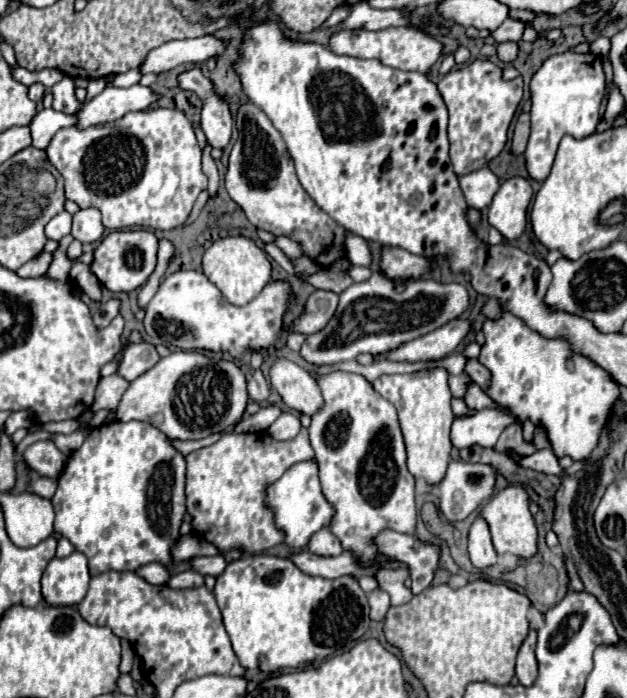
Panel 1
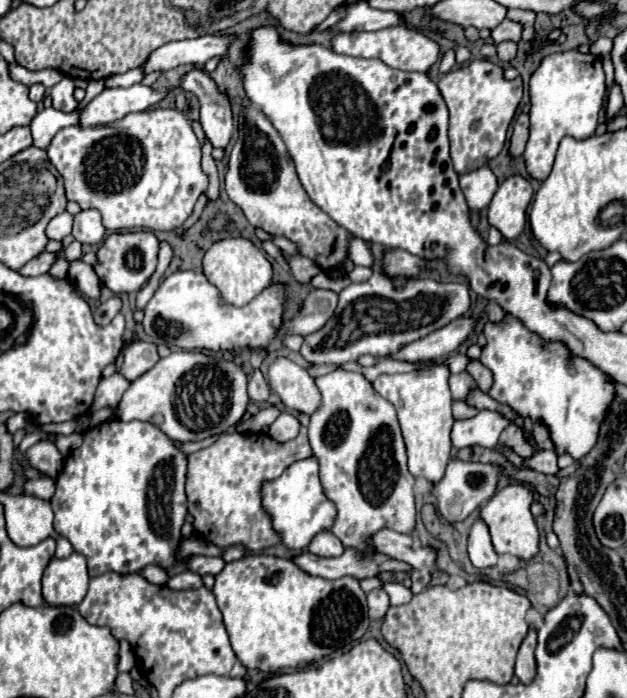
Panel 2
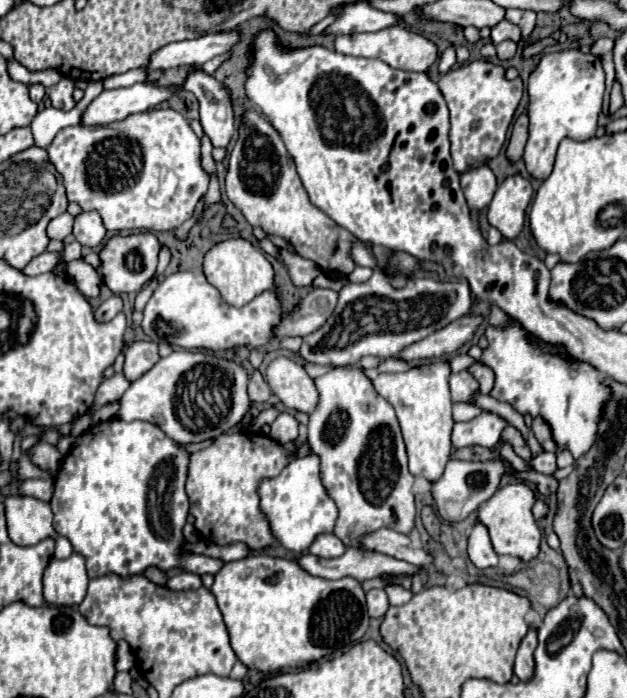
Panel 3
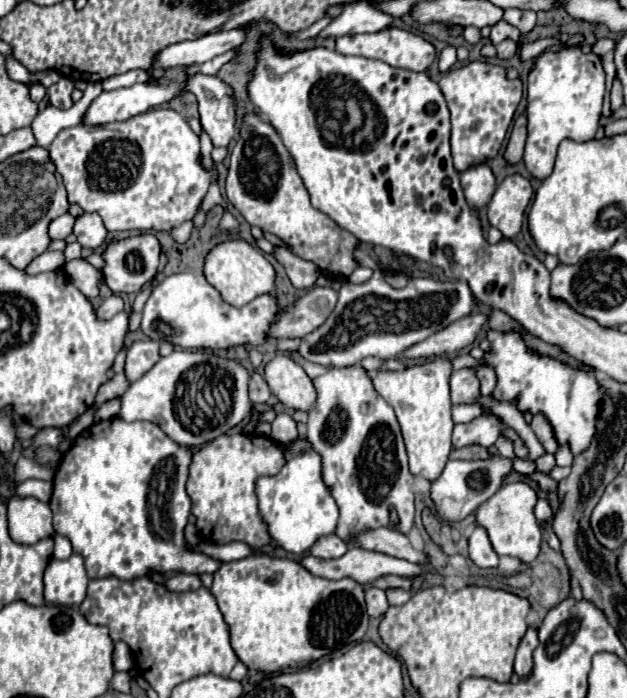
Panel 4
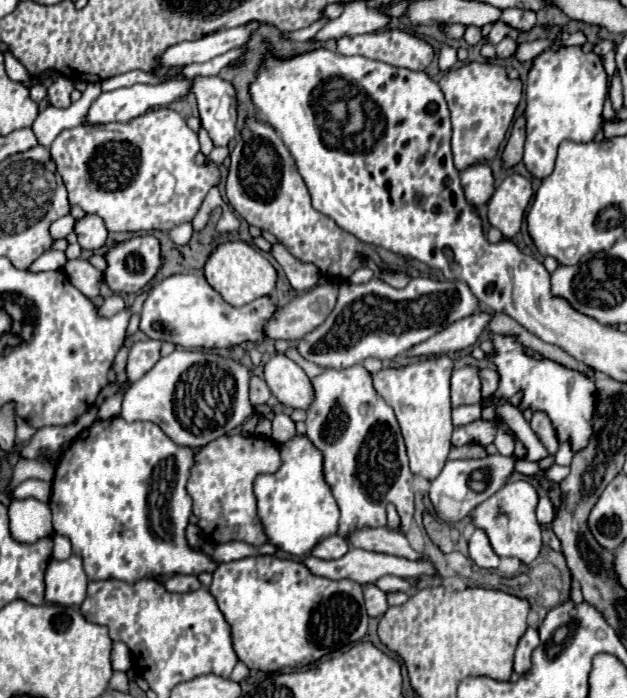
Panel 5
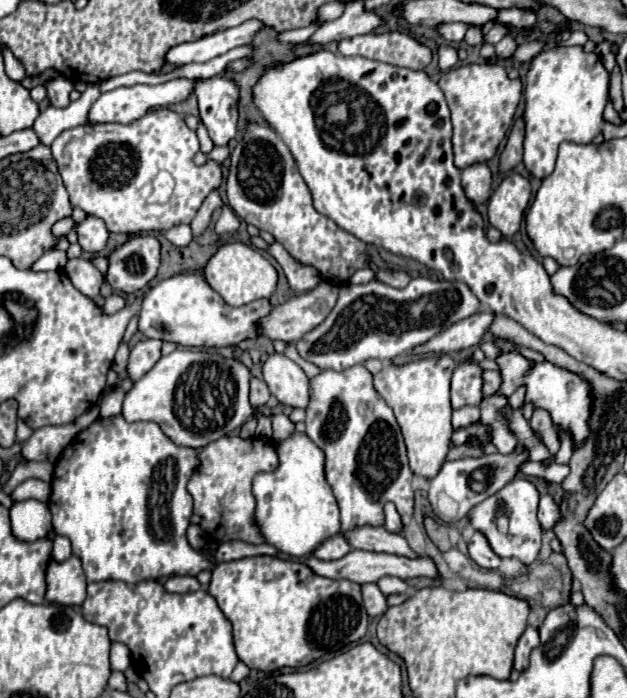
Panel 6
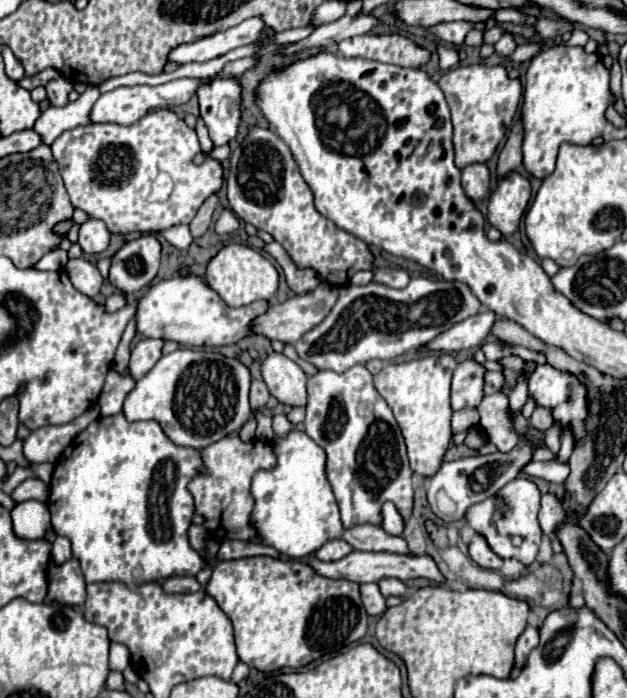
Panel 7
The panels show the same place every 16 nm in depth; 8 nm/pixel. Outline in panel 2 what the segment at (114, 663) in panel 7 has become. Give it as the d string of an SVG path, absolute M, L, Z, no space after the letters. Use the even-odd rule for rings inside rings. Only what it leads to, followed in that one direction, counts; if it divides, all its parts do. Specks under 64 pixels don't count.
M120 640L118 644L120 645L118 670L120 670L120 672L124 672L124 670L130 672L130 668L133 668L135 664L134 650L130 648L130 644L128 644L126 640Z

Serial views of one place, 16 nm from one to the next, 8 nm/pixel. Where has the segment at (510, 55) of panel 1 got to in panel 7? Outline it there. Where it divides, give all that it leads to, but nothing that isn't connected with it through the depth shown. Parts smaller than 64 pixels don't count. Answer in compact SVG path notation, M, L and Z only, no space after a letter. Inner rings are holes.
M504 32L502 38L494 44L494 48L496 48L496 54L500 54L502 58L506 58L506 56L510 56L514 52L516 40L514 40L514 36L510 32Z

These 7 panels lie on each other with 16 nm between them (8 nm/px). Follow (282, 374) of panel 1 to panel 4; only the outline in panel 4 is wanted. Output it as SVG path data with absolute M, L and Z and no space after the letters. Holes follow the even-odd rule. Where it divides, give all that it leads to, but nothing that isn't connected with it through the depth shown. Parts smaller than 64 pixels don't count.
M284 354L274 356L264 368L264 380L272 394L292 410L308 412L316 400L316 390L308 374Z

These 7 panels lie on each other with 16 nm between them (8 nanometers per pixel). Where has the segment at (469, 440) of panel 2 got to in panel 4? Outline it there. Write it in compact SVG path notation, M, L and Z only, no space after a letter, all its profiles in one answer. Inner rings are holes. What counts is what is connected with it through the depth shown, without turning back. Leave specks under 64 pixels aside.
M480 416L468 424L458 424L452 432L452 444L456 448L468 446L468 444L480 444L480 446L492 446L496 442L496 436L502 428L502 420L496 416Z

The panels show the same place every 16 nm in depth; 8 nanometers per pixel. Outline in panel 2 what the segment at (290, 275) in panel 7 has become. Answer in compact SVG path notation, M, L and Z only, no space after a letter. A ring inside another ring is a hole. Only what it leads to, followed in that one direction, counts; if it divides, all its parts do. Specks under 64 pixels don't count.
M282 252L284 260L288 262L290 266L290 274L292 278L298 282L298 284L310 284L310 280L320 272L320 268L308 260L308 258L302 258L302 256L290 256L286 252Z

